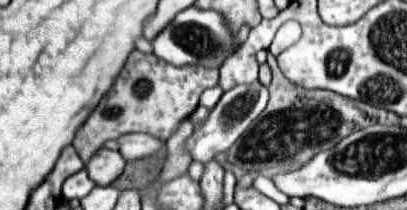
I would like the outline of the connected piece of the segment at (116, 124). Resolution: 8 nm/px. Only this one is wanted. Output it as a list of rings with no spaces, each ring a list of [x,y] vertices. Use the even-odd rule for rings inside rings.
[[[133,50],[121,76],[115,80],[107,98],[99,102],[95,112],[79,128],[73,148],[79,158],[87,162],[107,140],[117,140],[121,134],[147,132],[161,140],[167,140],[181,120],[185,120],[199,104],[203,90],[217,86],[219,70],[203,66],[183,66],[177,68],[159,60],[155,54],[143,54]],[[141,62],[141,70],[137,66]]]

